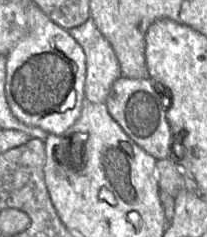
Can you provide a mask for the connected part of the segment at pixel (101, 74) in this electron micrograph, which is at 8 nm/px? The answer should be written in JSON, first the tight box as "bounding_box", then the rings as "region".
{"bounding_box":[67,16,121,103],"region":[[[91,16],[80,26],[67,32],[82,47],[86,59],[85,98],[94,103],[106,103],[121,69],[109,41],[96,27]]]}

